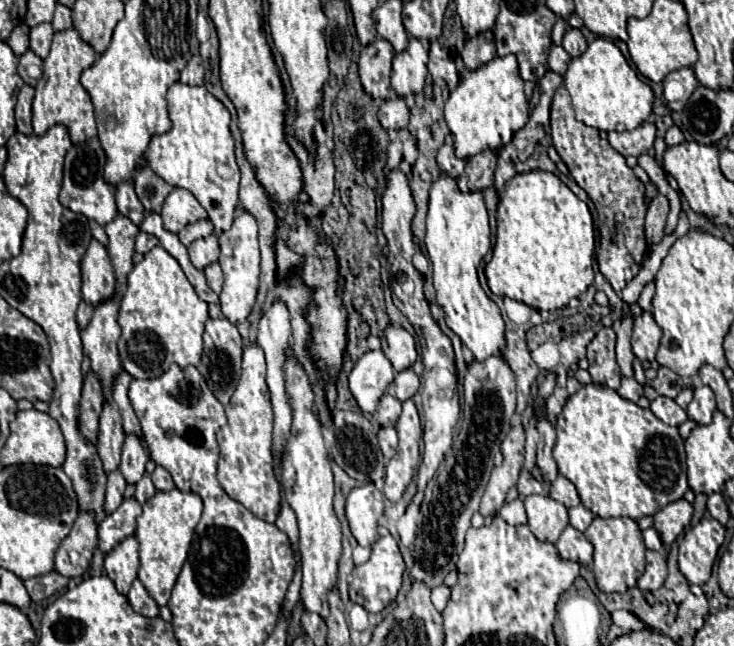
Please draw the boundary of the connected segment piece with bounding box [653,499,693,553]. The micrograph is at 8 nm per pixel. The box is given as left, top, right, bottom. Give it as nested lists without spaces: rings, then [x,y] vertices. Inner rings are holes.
[[[685,499],[675,501],[653,515],[653,527],[659,531],[667,553],[671,551],[673,541],[689,527],[691,515],[693,515],[693,507]]]

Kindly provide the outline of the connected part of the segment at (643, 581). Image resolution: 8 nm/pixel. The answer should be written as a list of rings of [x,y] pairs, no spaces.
[[[649,551],[647,553],[647,569],[645,573],[639,577],[637,581],[637,587],[643,589],[643,591],[655,591],[663,585],[667,577],[667,561],[661,553],[655,553],[655,551]]]

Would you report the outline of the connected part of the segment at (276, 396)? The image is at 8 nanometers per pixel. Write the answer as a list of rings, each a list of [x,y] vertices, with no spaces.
[[[275,299],[271,303],[271,307],[263,313],[261,321],[259,321],[259,329],[257,329],[257,345],[265,351],[265,359],[267,359],[267,385],[271,391],[271,403],[273,403],[273,415],[275,415],[275,427],[273,427],[273,451],[275,451],[275,463],[279,463],[279,457],[283,453],[283,445],[285,439],[289,435],[289,427],[291,427],[291,407],[287,403],[287,395],[285,395],[285,381],[283,381],[283,359],[285,359],[285,351],[289,347],[289,339],[291,339],[291,321],[289,321],[289,311],[283,299]]]

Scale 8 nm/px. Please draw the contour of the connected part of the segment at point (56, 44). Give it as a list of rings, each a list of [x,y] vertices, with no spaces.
[[[75,29],[55,33],[53,43],[51,43],[51,53],[43,61],[43,77],[39,79],[39,83],[35,87],[35,99],[33,99],[35,135],[43,135],[47,129],[51,129],[55,125],[65,125],[71,135],[71,141],[75,145],[97,135],[91,99],[89,99],[87,91],[83,89],[83,85],[79,83],[83,69],[89,69],[95,63],[95,59],[97,59],[95,51],[87,43],[81,41],[81,37],[77,35]]]

